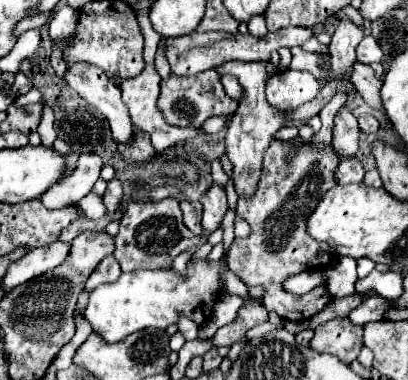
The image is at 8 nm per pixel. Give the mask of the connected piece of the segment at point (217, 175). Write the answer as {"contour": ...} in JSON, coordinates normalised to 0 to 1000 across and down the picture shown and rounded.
{"contour":[[[534,418],[517,426],[517,461],[522,476],[542,492],[554,492],[561,466],[547,450],[544,434]]]}

